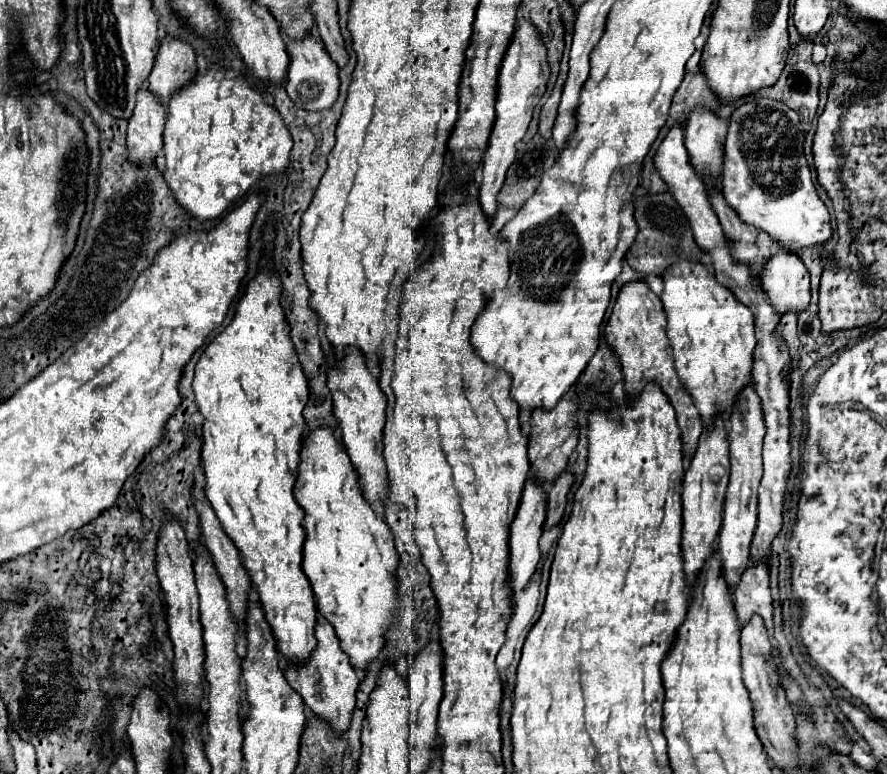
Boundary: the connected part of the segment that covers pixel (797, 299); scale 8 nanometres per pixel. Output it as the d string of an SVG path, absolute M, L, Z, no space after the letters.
M773 241L773 257L769 257L765 265L765 277L761 277L761 283L779 315L783 315L789 309L793 311L807 309L809 297L811 297L809 295L809 271L805 263L801 261L801 257L797 257L797 253L785 253L785 249L777 245L777 241Z

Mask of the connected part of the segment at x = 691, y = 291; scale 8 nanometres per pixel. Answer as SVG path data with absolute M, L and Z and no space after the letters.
M677 257L677 261L667 269L663 279L661 301L667 313L667 337L675 357L675 369L679 373L681 383L693 395L693 401L701 413L703 421L711 421L717 413L727 413L737 393L749 383L753 371L753 313L747 305L741 305L725 285L721 285L707 265L699 261L689 261L687 257Z

